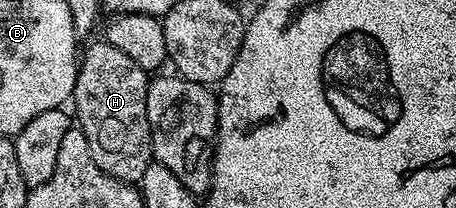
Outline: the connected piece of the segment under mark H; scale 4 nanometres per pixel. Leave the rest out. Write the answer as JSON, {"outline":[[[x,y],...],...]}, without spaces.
{"outline":[[[99,41],[81,52],[72,96],[72,104],[78,110],[76,123],[84,137],[88,137],[92,161],[96,161],[104,173],[135,185],[141,184],[144,169],[148,169],[154,159],[146,108],[147,82],[147,71],[140,69],[132,57],[120,53],[111,43]]]}

